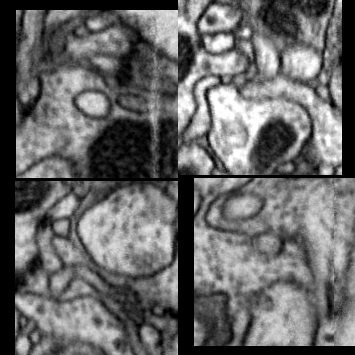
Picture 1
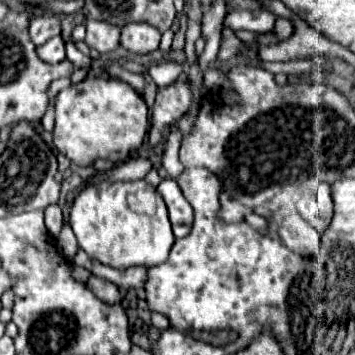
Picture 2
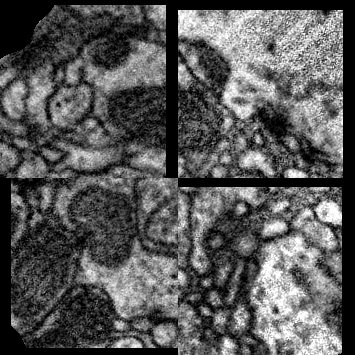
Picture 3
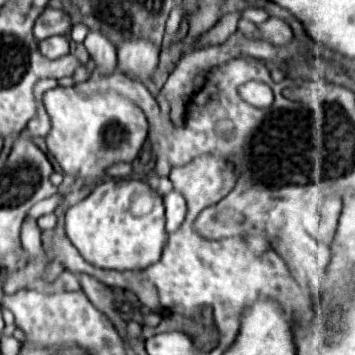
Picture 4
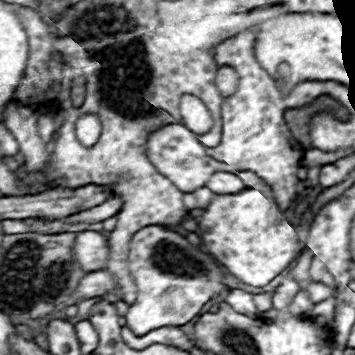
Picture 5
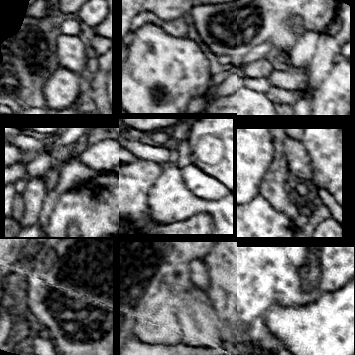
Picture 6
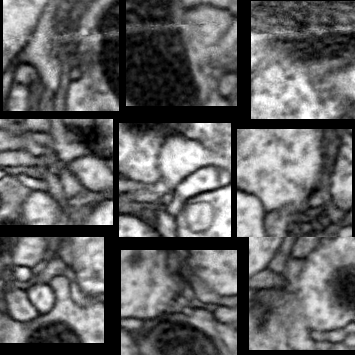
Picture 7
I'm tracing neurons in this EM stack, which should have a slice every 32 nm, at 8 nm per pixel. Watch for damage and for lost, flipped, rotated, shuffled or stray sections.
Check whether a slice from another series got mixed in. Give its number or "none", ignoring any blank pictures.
3

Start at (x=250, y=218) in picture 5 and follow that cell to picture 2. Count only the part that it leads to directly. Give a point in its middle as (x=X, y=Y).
(x=117, y=222)

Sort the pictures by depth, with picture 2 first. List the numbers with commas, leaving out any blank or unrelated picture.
2, 7, 6, 4, 1, 5

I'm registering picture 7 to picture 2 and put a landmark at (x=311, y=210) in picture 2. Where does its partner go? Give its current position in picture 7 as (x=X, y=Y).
(x=210, y=29)

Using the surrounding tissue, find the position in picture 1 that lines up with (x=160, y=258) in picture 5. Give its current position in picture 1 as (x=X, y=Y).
(x=277, y=131)

